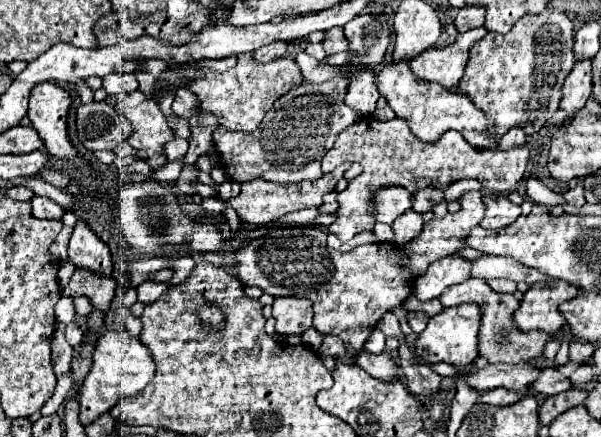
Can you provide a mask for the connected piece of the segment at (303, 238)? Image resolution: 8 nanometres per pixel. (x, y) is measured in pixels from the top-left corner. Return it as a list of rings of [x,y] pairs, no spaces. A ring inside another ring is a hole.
[[[468,191],[458,201],[460,201],[458,213],[448,213],[442,219],[426,221],[420,237],[402,247],[396,247],[392,243],[366,243],[354,247],[348,253],[340,253],[326,245],[326,233],[322,227],[270,227],[266,235],[246,241],[234,251],[234,269],[242,285],[258,285],[264,293],[272,297],[294,295],[310,299],[314,303],[314,327],[322,335],[338,335],[344,341],[348,353],[356,353],[364,347],[364,341],[370,337],[372,329],[382,319],[382,315],[406,303],[406,299],[412,295],[414,281],[422,273],[426,273],[432,261],[444,255],[452,255],[466,247],[466,233],[470,233],[470,229],[480,225],[484,217],[482,193]]]

